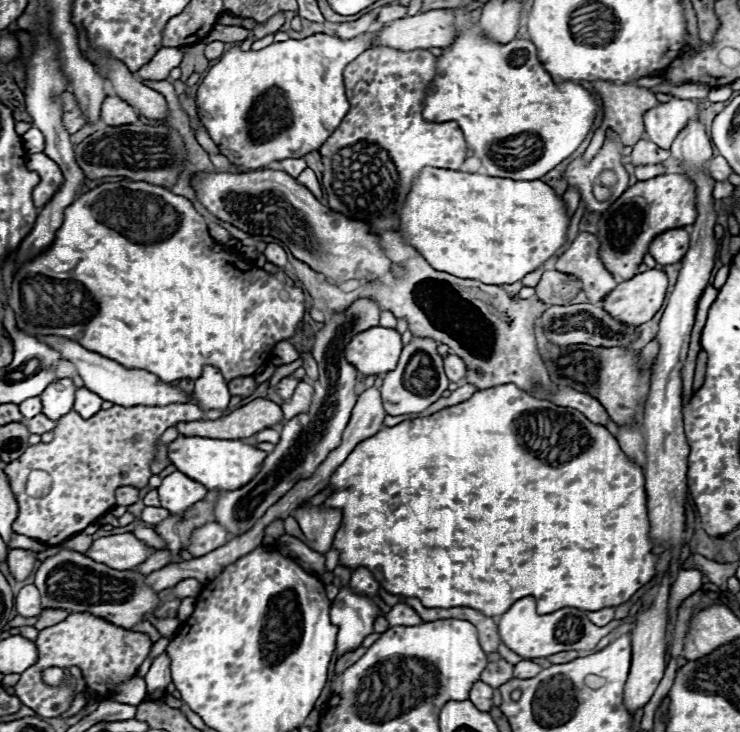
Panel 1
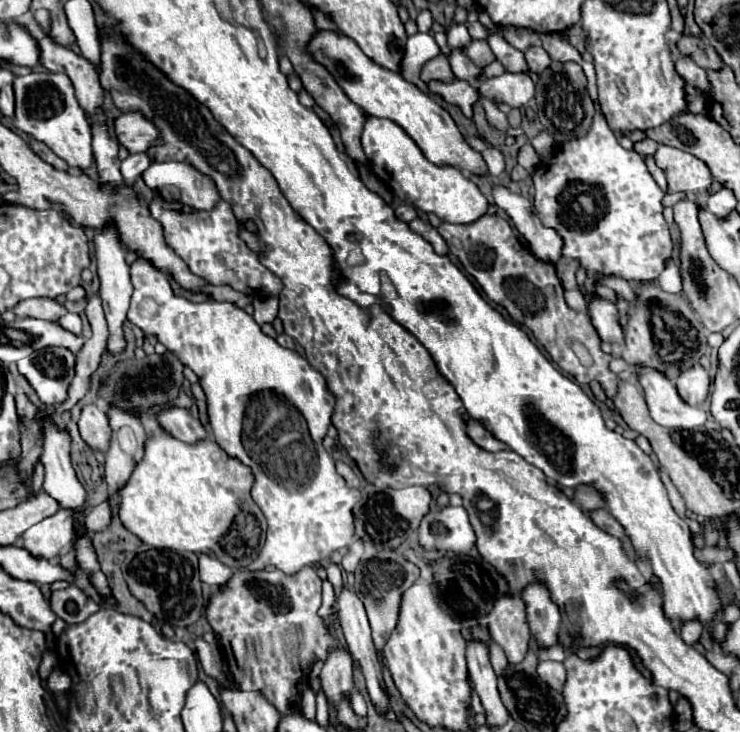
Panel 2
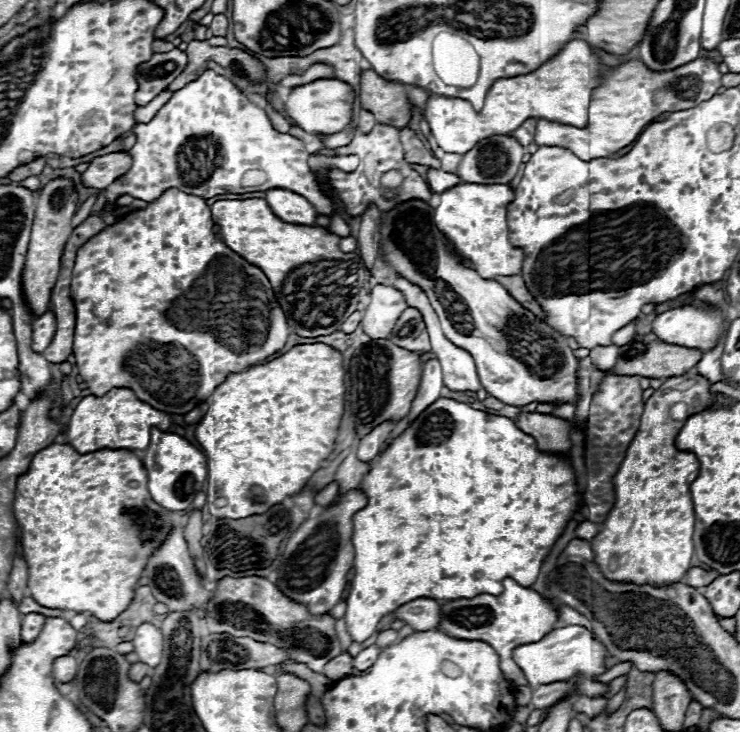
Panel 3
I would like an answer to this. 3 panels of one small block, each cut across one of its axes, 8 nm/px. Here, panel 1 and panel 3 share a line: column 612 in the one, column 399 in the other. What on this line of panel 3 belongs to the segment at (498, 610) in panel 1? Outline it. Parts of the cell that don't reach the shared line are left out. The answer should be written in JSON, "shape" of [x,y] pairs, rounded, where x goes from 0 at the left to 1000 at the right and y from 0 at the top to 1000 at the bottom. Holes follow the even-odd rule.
{"shape":[[[595,544],[586,552],[581,552],[551,587],[546,587],[524,615],[519,615],[514,623],[508,623],[503,631],[500,648],[492,650],[486,658],[486,667],[497,678],[497,689],[481,699],[478,705],[478,730],[476,743],[481,751],[478,762],[478,792],[473,795],[473,811],[468,817],[468,861],[476,869],[478,877],[492,877],[500,872],[516,847],[519,839],[532,836],[549,822],[557,822],[562,817],[586,817],[586,820],[619,820],[619,817],[641,817],[646,811],[665,811],[673,814],[678,809],[678,792],[695,790],[705,801],[719,801],[730,784],[730,770],[743,757],[749,740],[762,727],[765,716],[773,710],[776,699],[786,689],[786,678],[778,667],[778,648],[773,639],[770,626],[751,623],[746,617],[730,617],[724,612],[724,601],[705,590],[695,574],[684,568],[668,568],[657,566],[651,560],[641,560],[632,552],[616,549],[611,544]]]}

